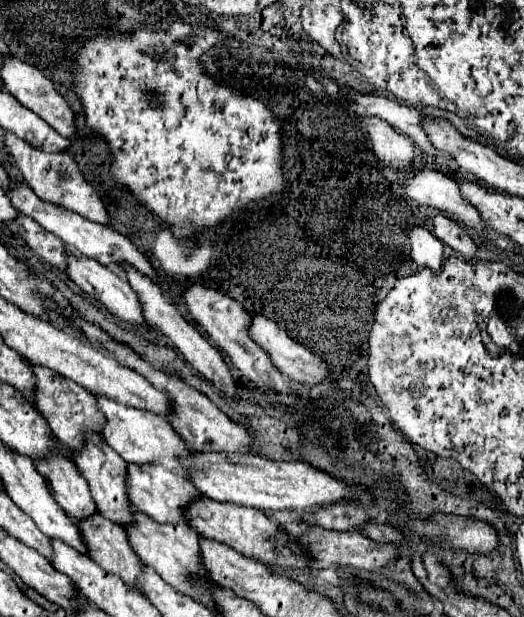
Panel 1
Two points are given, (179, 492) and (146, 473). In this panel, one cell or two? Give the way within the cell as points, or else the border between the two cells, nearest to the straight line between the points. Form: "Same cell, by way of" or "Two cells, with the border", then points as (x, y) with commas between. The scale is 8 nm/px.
Same cell, by way of (179, 491), (152, 470)

